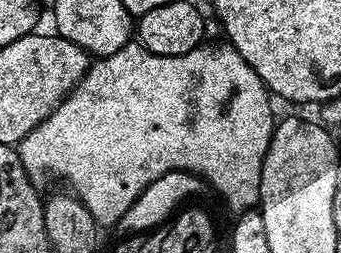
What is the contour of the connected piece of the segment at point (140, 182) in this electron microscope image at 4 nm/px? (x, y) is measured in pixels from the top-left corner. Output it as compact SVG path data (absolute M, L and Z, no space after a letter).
M132 40L126 46L121 47L117 52L113 52L108 58L100 58L92 61L87 67L87 73L75 85L67 98L57 109L46 118L29 136L25 136L18 142L17 149L19 159L25 168L25 172L32 180L39 178L64 178L68 182L70 189L85 204L85 208L91 213L100 227L118 227L121 216L129 212L129 204L153 184L161 176L165 176L174 170L187 170L190 174L197 174L203 179L208 187L212 186L235 212L252 209L259 200L259 185L261 184L261 168L265 160L265 152L271 143L271 131L273 129L273 118L271 122L271 102L269 91L263 85L262 80L245 64L245 60L229 44L223 46L207 46L200 44L189 52L181 56L157 56L149 52L144 46L140 46L138 41Z

